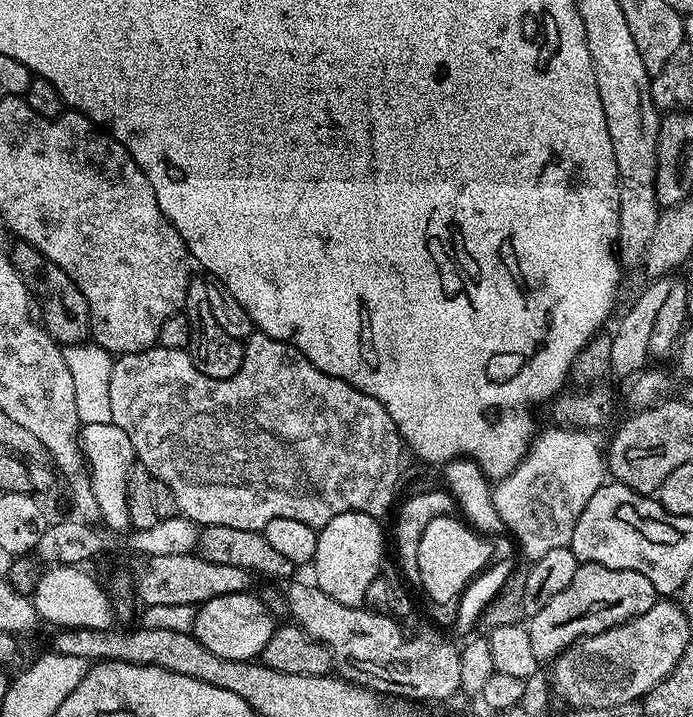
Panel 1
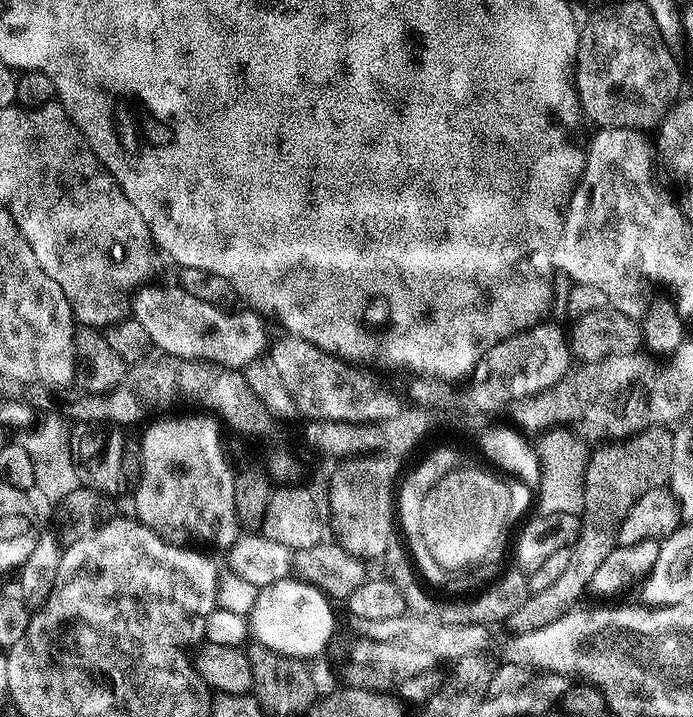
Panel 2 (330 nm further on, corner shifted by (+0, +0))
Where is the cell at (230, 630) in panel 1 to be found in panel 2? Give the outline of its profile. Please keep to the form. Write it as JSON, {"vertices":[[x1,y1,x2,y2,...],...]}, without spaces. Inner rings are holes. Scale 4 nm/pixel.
{"vertices":[[287,578,259,589,257,601,250,613,250,636,255,643,274,650,283,656,309,658,316,656,332,640,336,628,333,605,327,596,316,588,295,578]]}

